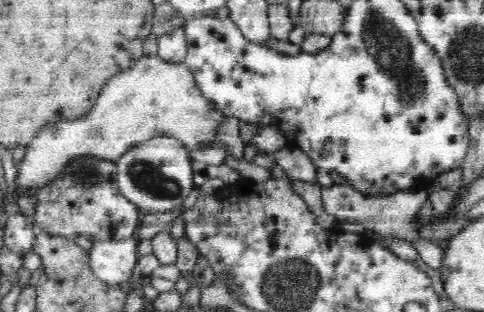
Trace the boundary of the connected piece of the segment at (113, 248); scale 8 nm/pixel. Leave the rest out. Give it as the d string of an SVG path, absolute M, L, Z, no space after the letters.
M139 233L122 241L99 241L88 251L91 270L97 278L115 287L137 275Z

